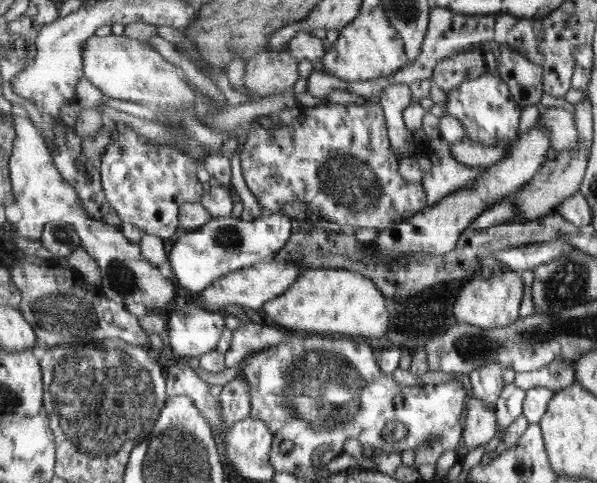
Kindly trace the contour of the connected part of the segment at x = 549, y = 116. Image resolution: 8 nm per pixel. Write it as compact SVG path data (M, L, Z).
M548 107L545 113L538 117L541 124L551 130L551 147L559 153L571 153L579 147L581 134L575 124L575 116L561 107Z

